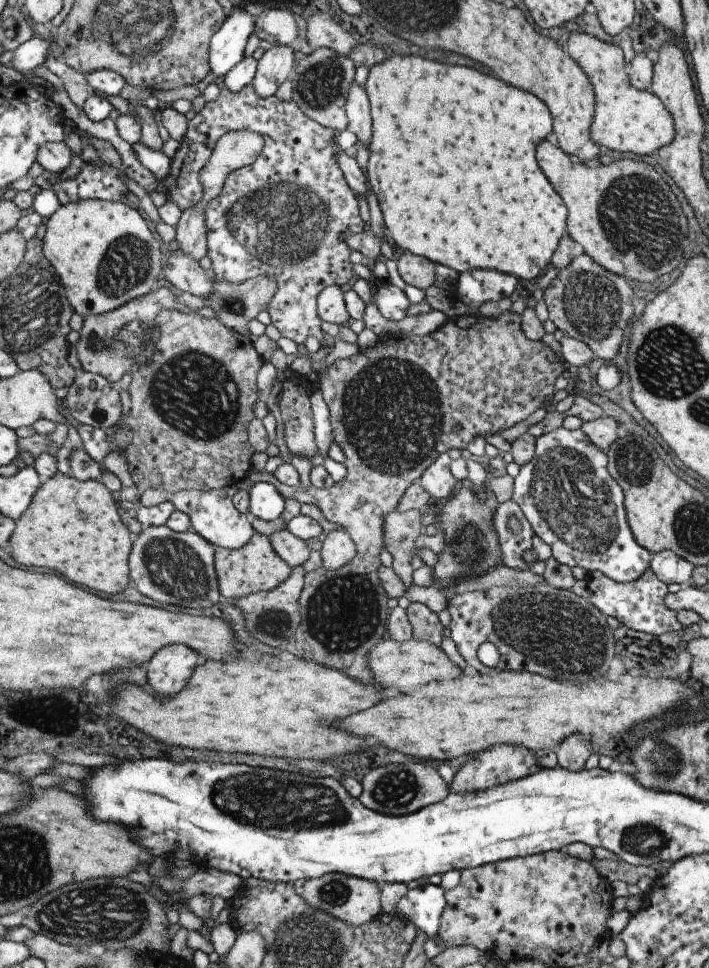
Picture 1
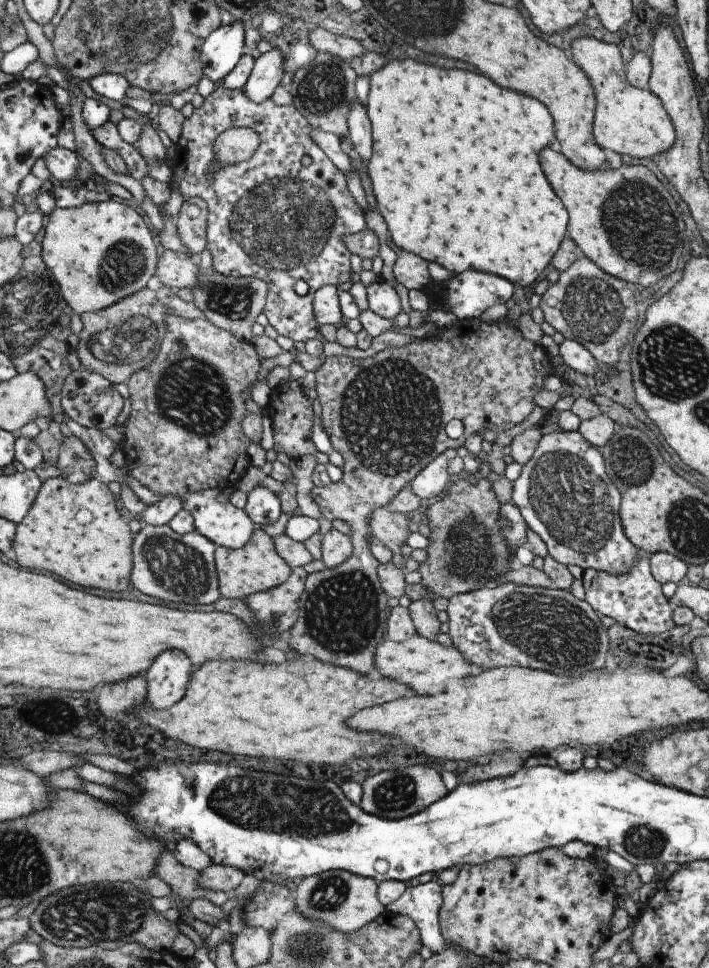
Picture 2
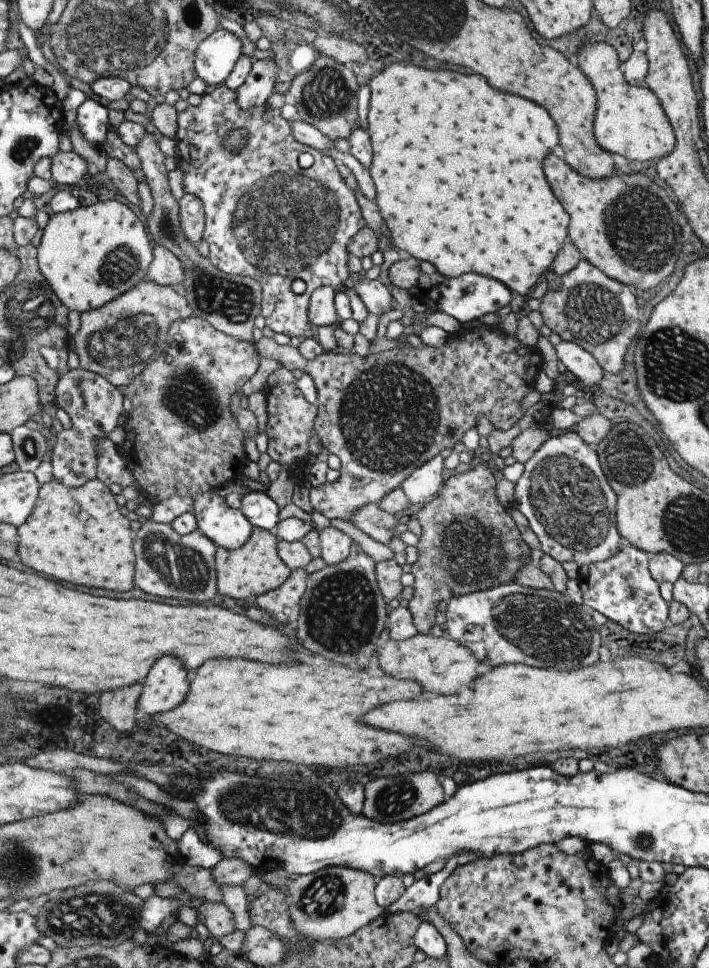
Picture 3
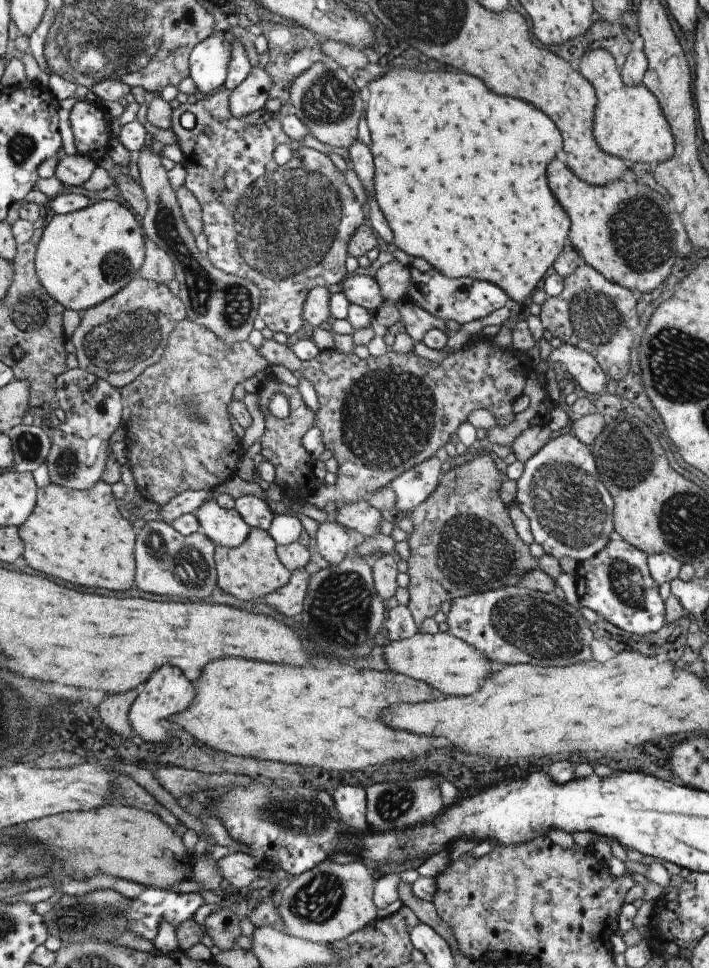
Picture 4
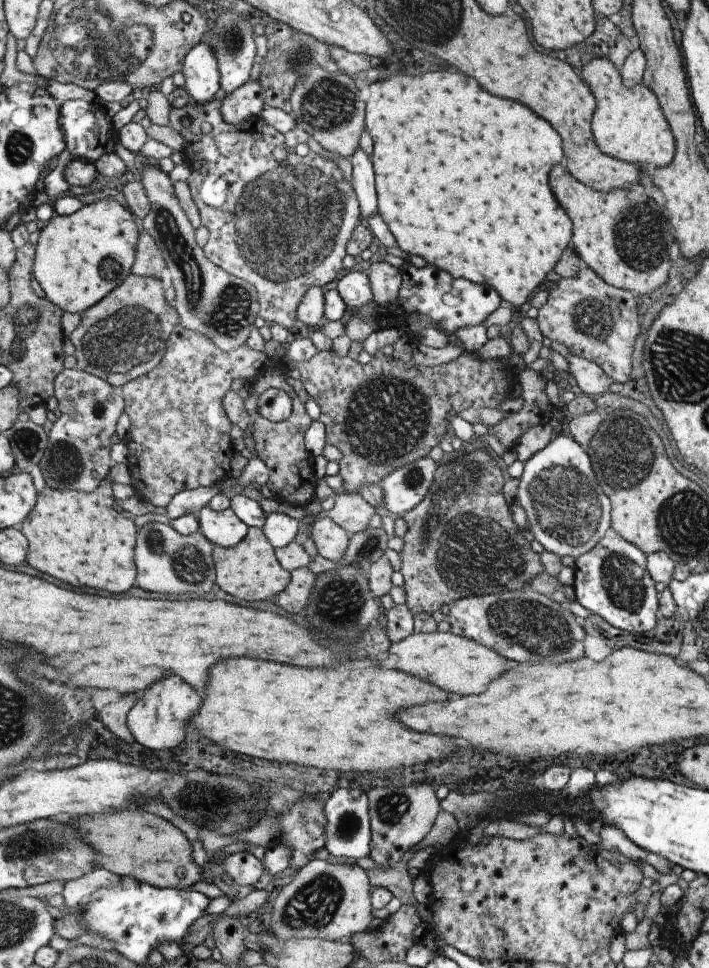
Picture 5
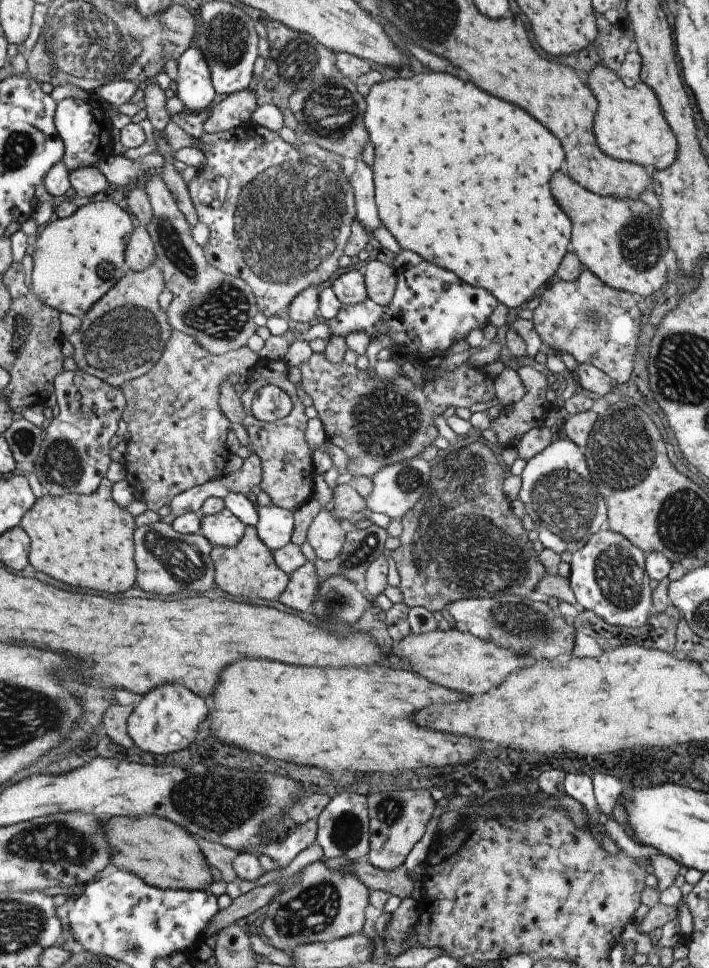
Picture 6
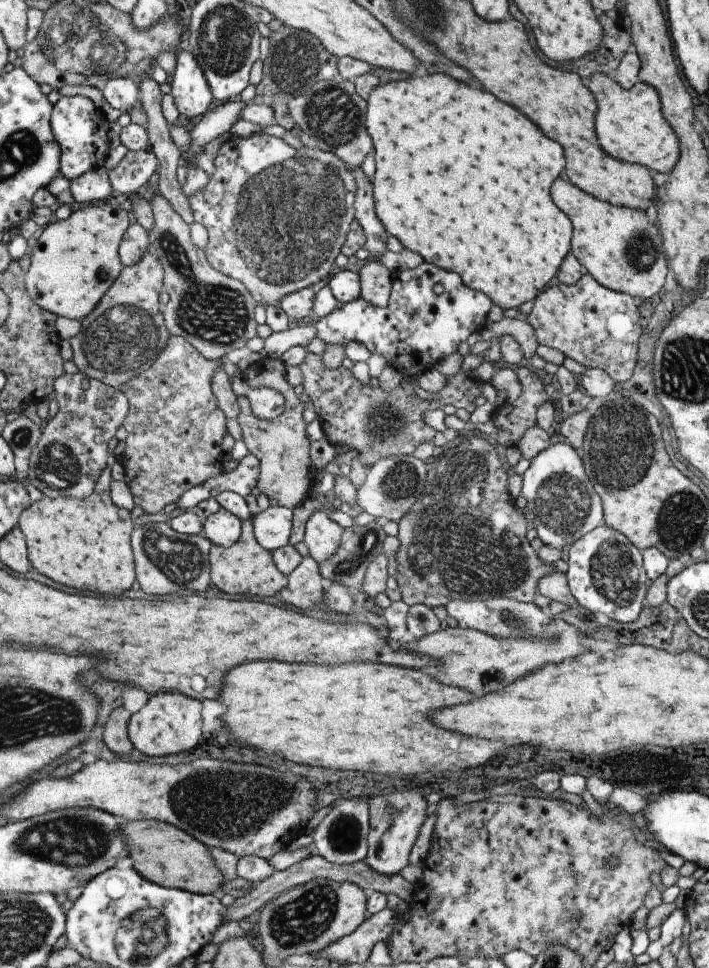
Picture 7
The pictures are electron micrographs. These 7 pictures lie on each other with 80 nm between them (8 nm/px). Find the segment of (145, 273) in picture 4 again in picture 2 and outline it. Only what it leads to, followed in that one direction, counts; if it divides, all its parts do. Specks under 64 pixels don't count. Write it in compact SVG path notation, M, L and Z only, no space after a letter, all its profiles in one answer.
M163 249L154 278L157 285L164 285L169 289L187 288L191 291L197 286L196 260L183 252Z

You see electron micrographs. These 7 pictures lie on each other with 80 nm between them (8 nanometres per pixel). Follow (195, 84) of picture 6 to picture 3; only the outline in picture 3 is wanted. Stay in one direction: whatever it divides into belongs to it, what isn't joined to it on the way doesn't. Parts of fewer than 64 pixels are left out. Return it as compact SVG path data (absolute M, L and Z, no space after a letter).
M219 26L196 49L193 60L196 77L210 90L224 83L241 54L240 49L241 42L237 36Z

